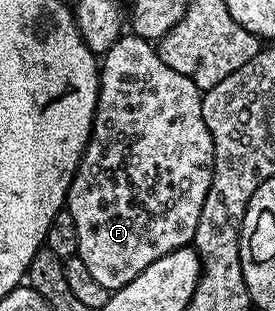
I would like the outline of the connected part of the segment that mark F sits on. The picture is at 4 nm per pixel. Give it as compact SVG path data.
M125 34L110 46L110 50L103 53L100 70L100 93L96 99L96 113L92 123L92 133L84 153L76 167L74 178L70 182L70 190L66 201L66 210L74 218L74 226L78 229L78 250L76 255L86 262L90 274L102 286L115 290L134 282L150 262L158 262L166 254L170 254L179 248L187 248L195 241L198 230L198 218L202 214L202 206L206 202L206 194L210 190L212 181L212 163L214 162L214 146L212 135L202 118L202 92L194 86L186 74L178 74L178 70L170 70L166 62L162 62L159 51L154 47L153 41L144 40L141 36Z

